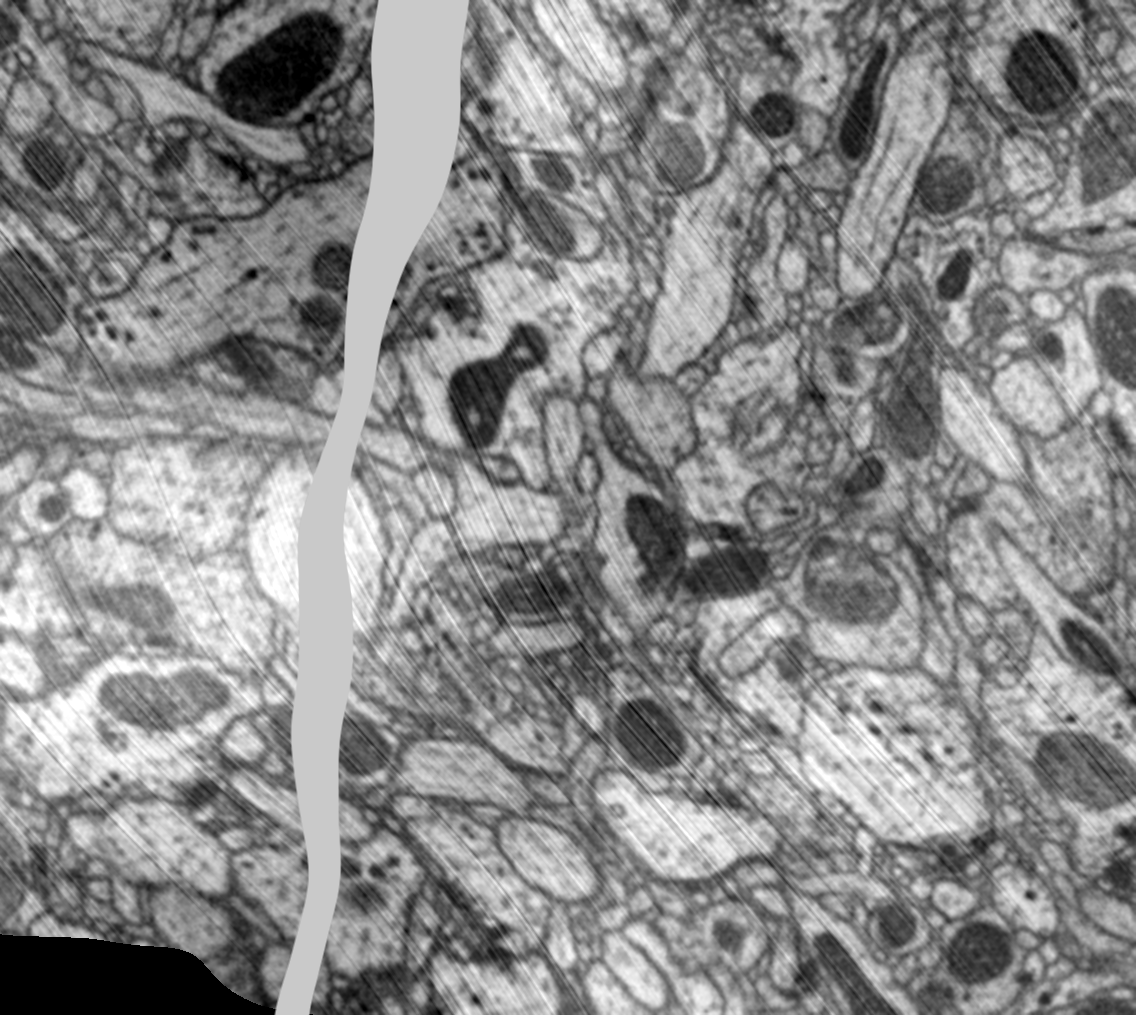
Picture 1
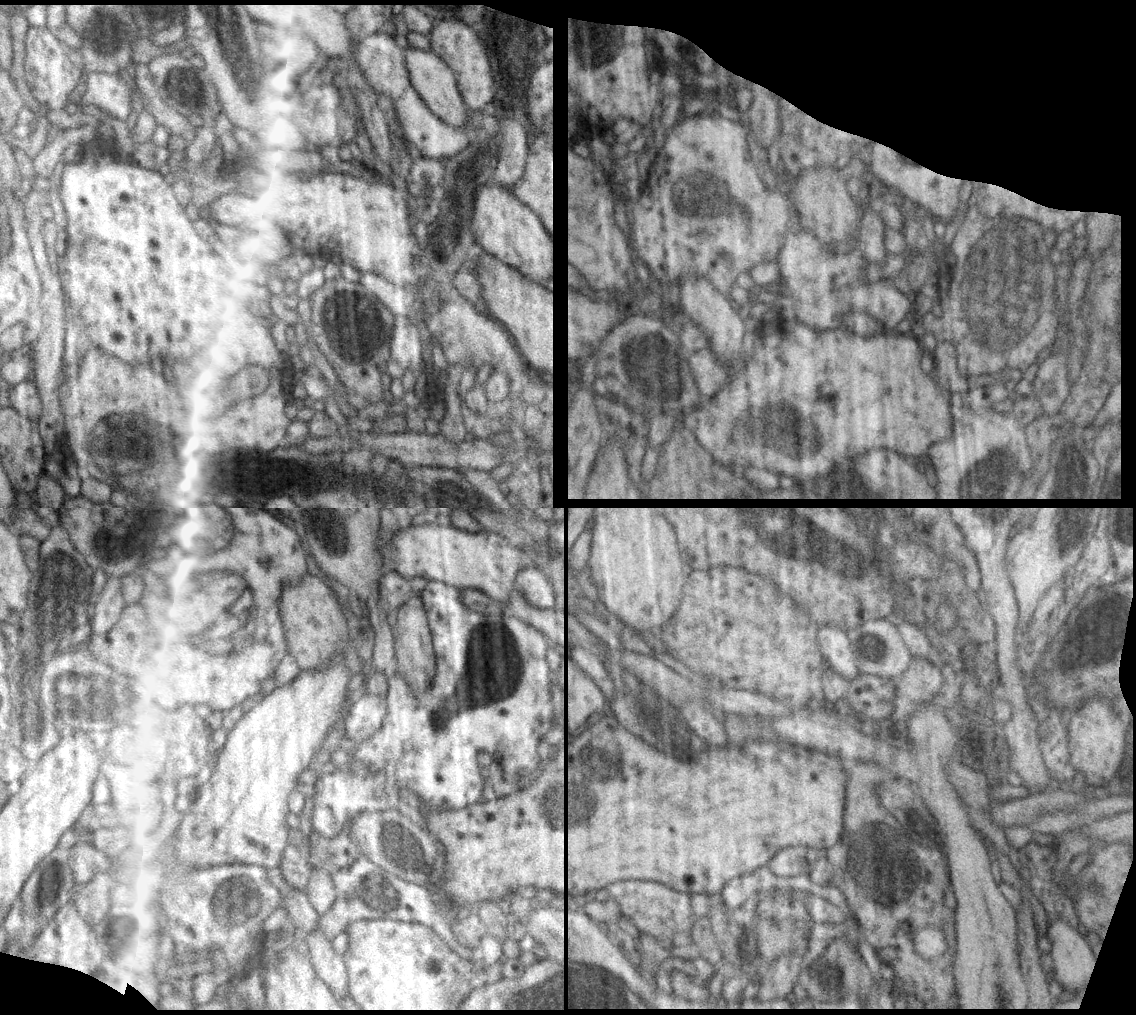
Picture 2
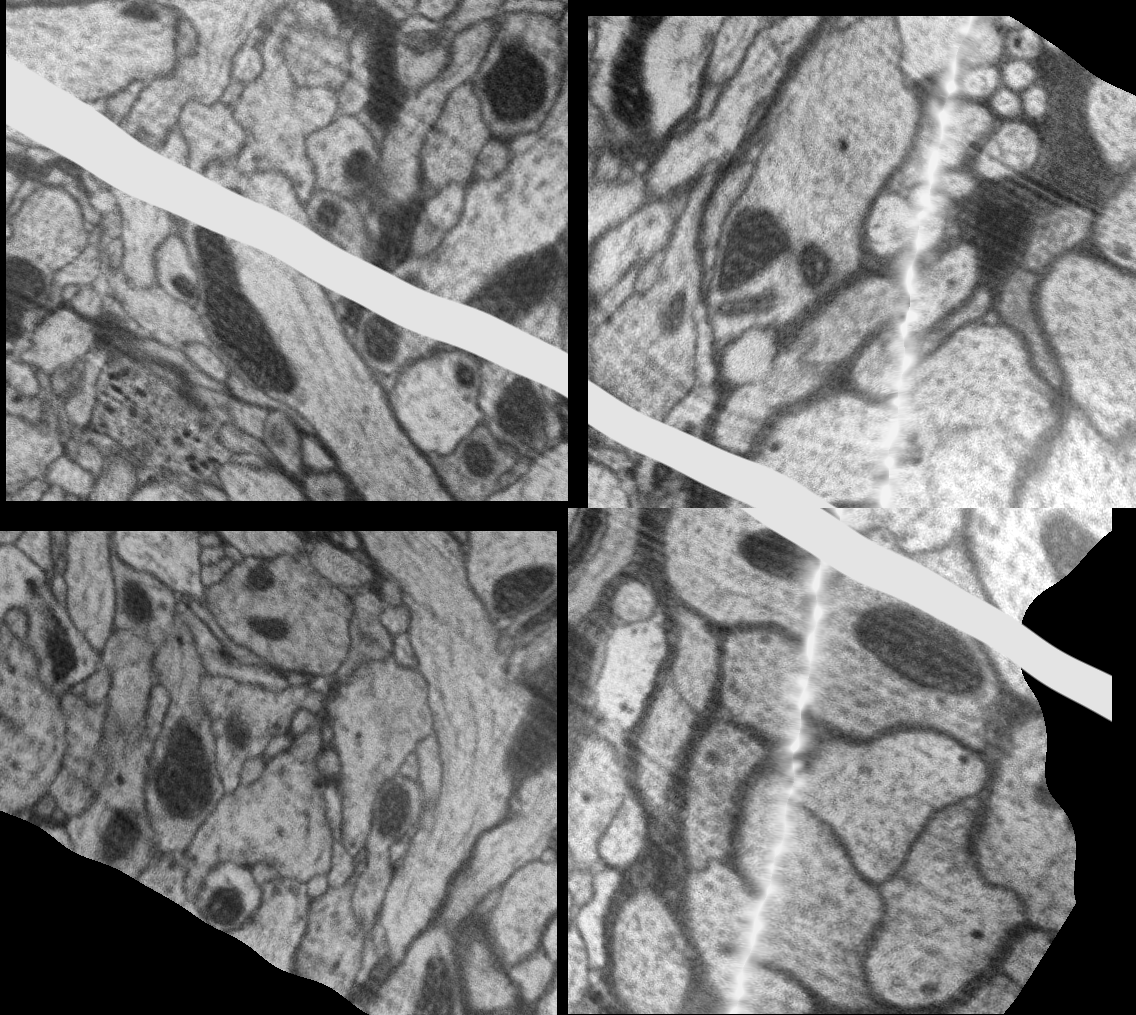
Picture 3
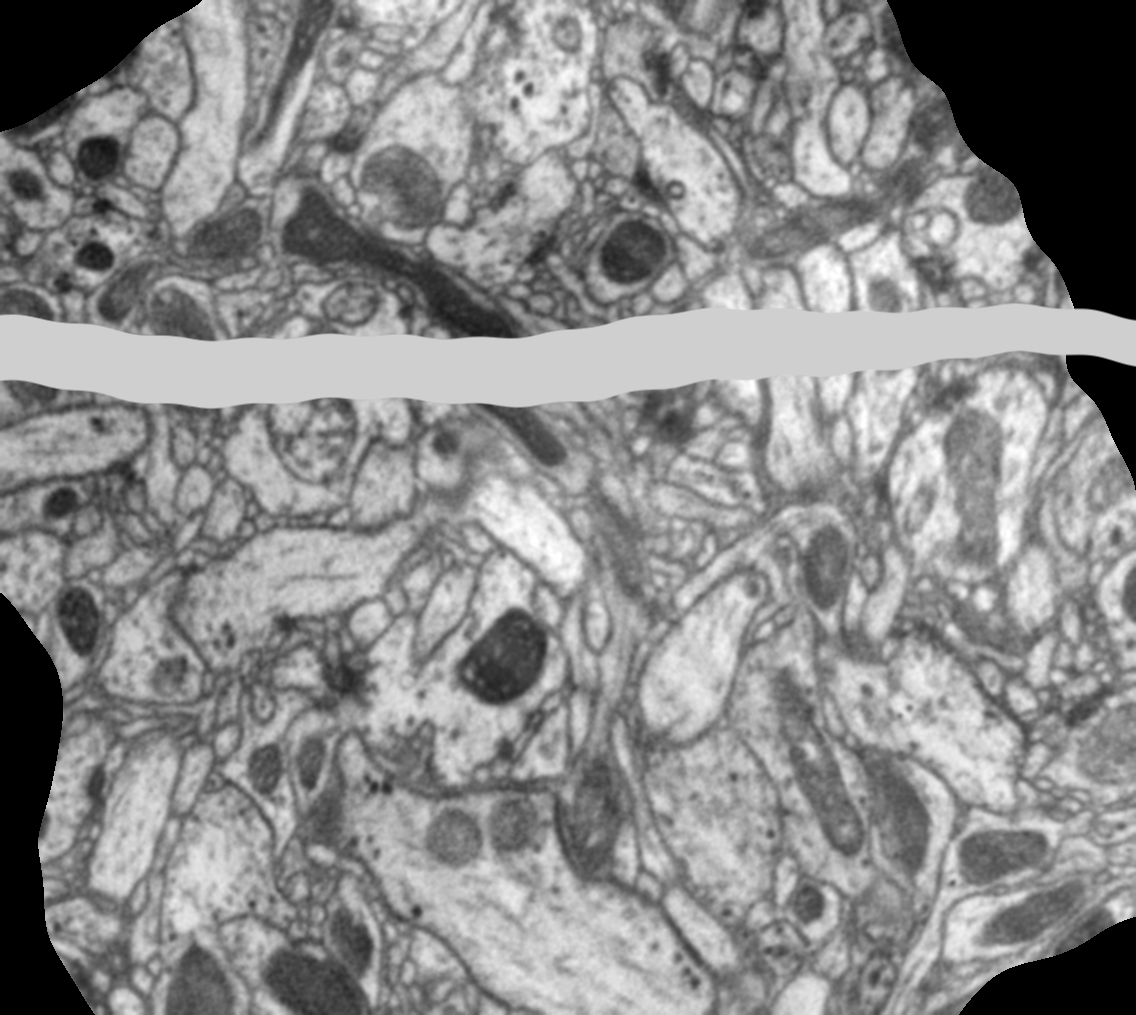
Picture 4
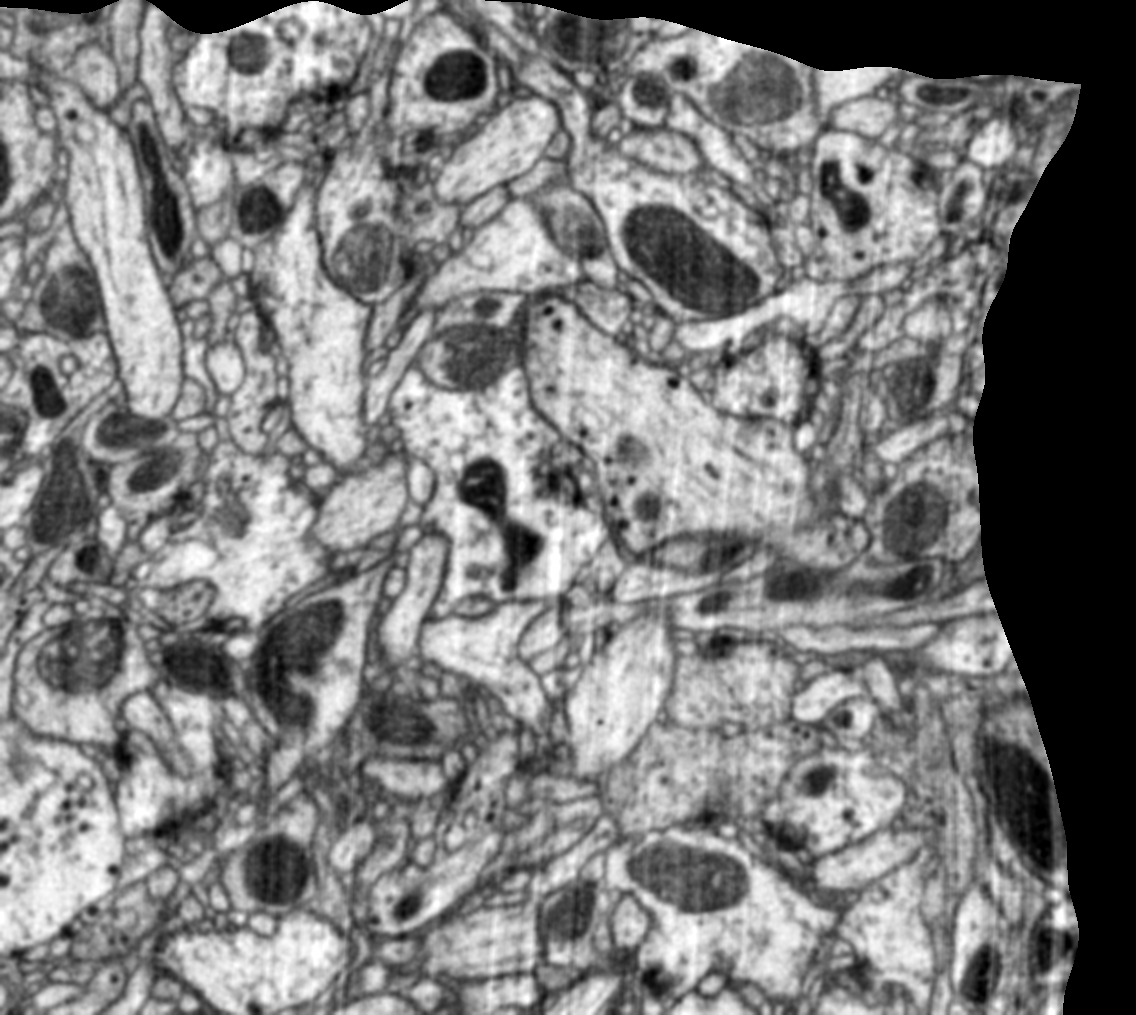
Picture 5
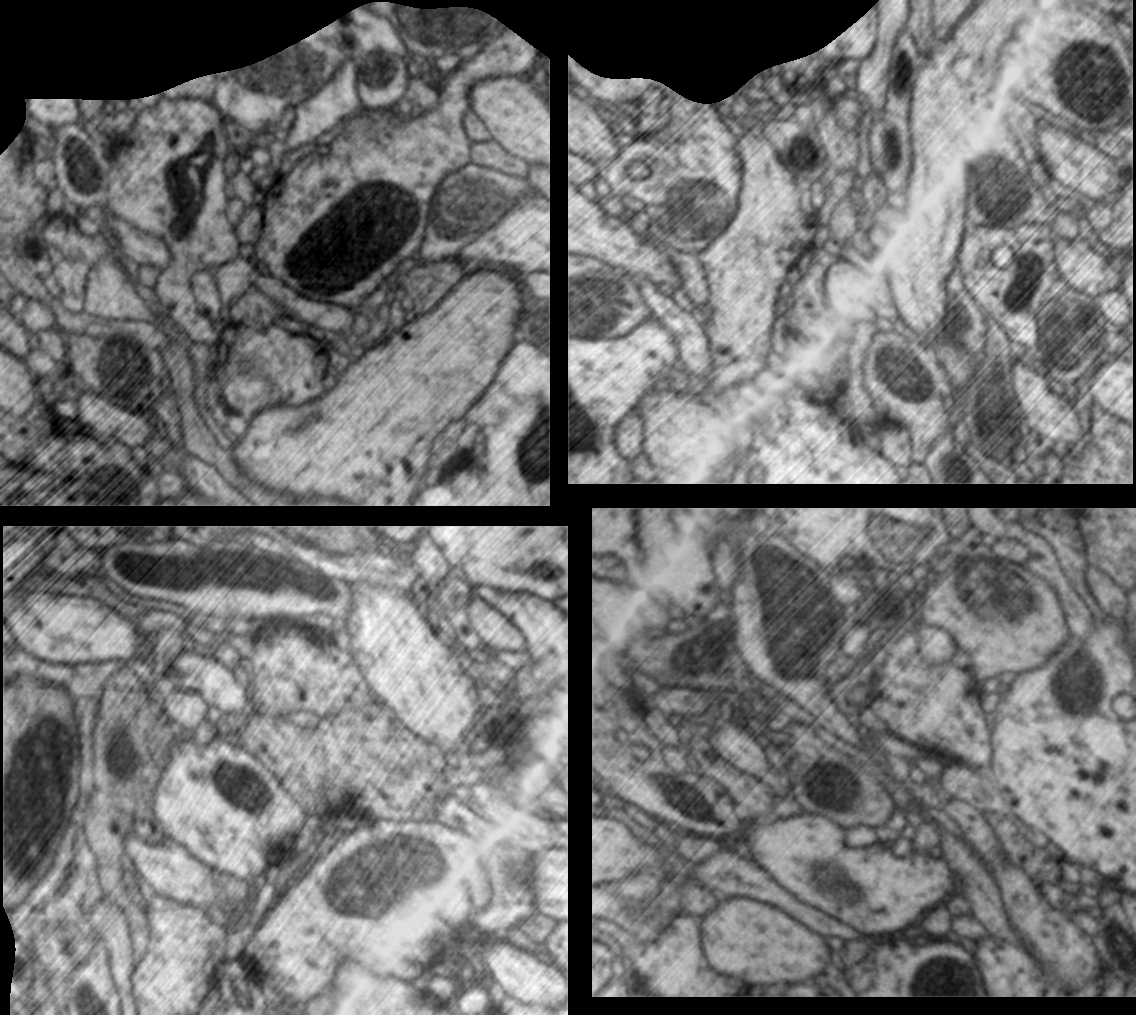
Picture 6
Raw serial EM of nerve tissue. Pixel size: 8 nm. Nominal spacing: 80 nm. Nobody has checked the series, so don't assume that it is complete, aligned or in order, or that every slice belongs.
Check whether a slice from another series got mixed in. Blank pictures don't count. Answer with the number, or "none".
3

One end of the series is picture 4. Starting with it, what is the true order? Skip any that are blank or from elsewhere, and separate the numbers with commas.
4, 2, 1, 5, 6

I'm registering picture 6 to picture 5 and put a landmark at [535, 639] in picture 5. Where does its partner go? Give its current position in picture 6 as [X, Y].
[507, 635]

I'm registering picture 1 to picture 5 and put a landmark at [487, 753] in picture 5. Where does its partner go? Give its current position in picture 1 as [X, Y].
[457, 611]

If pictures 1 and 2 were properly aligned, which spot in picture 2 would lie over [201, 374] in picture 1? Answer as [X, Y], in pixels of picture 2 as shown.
[731, 745]

